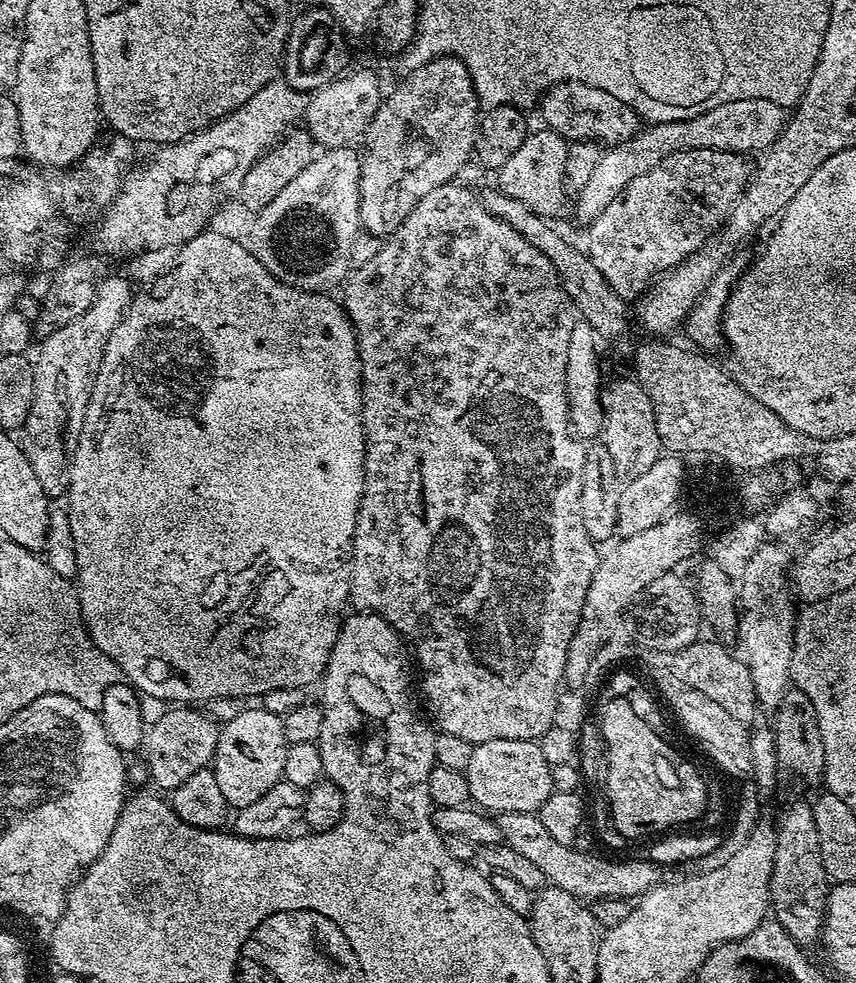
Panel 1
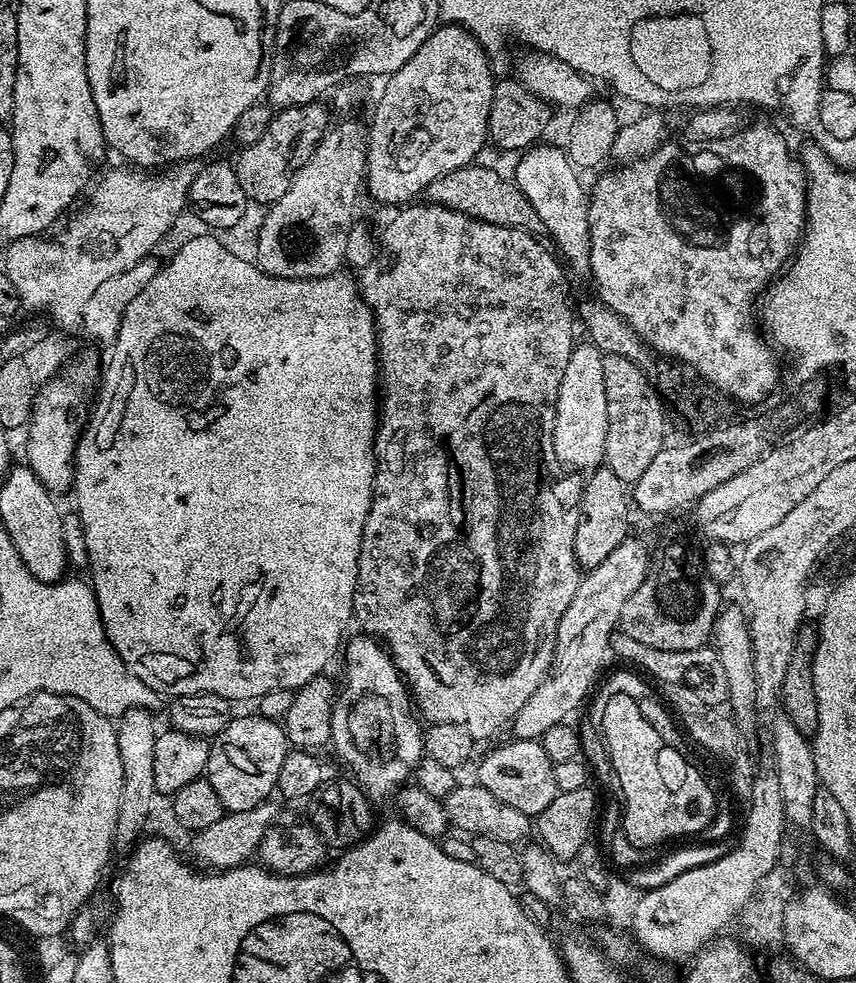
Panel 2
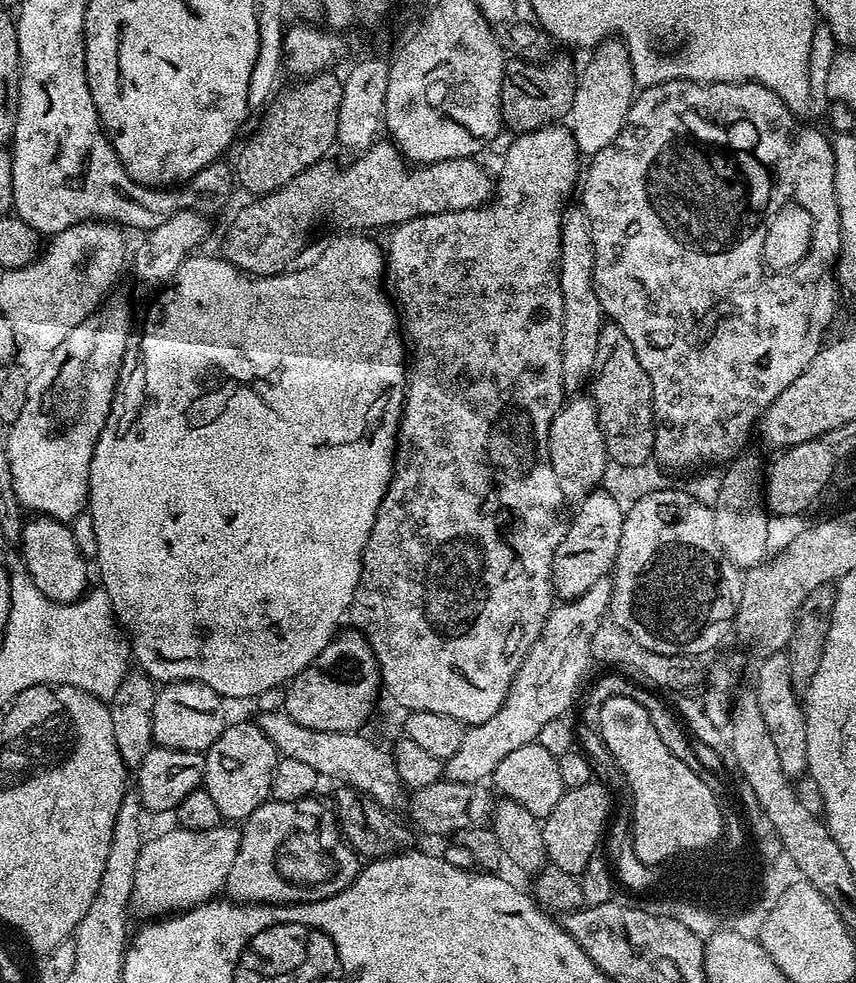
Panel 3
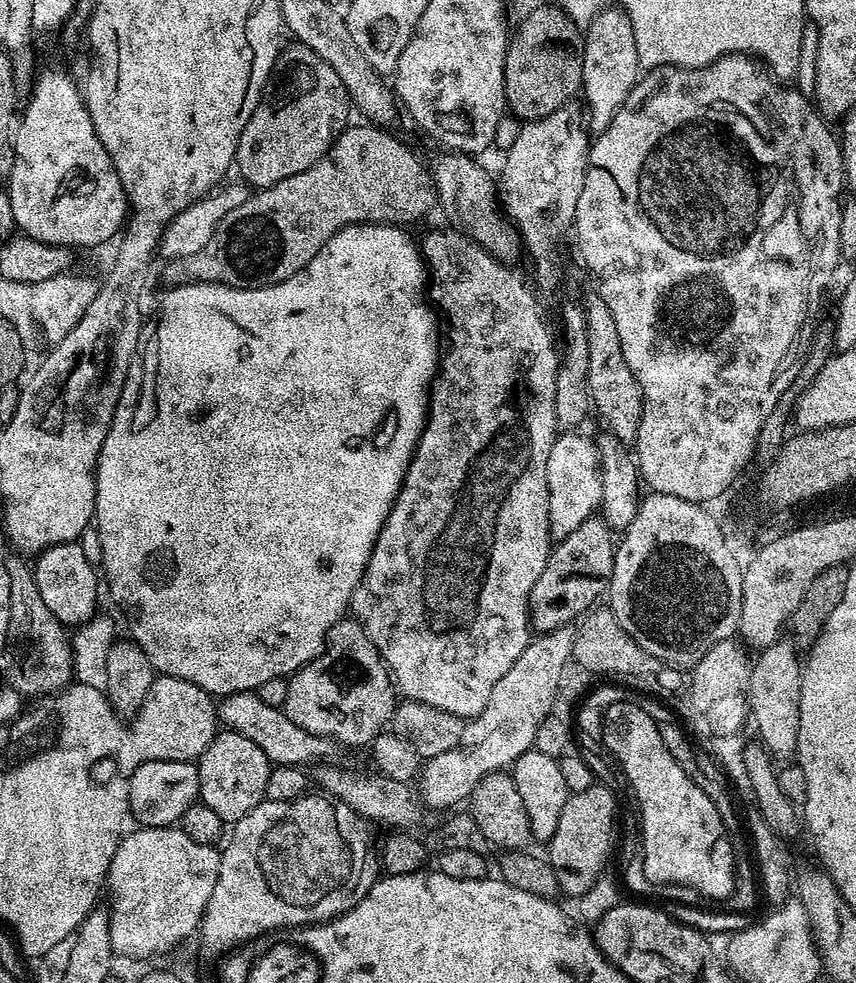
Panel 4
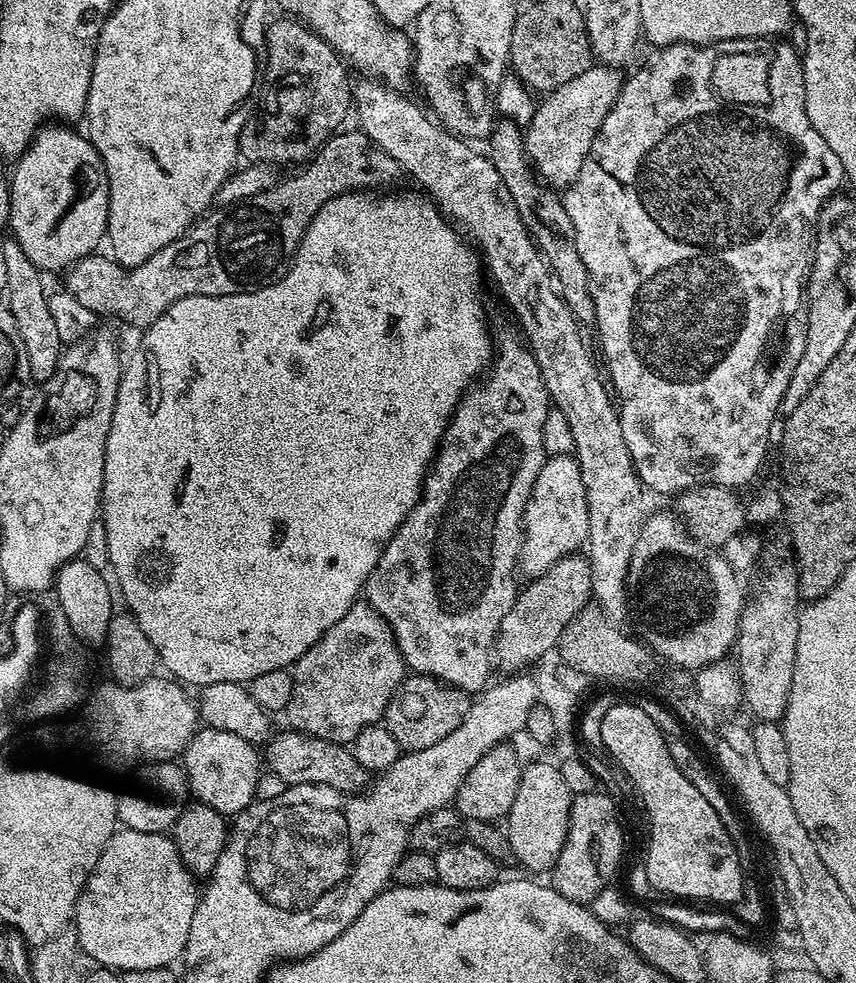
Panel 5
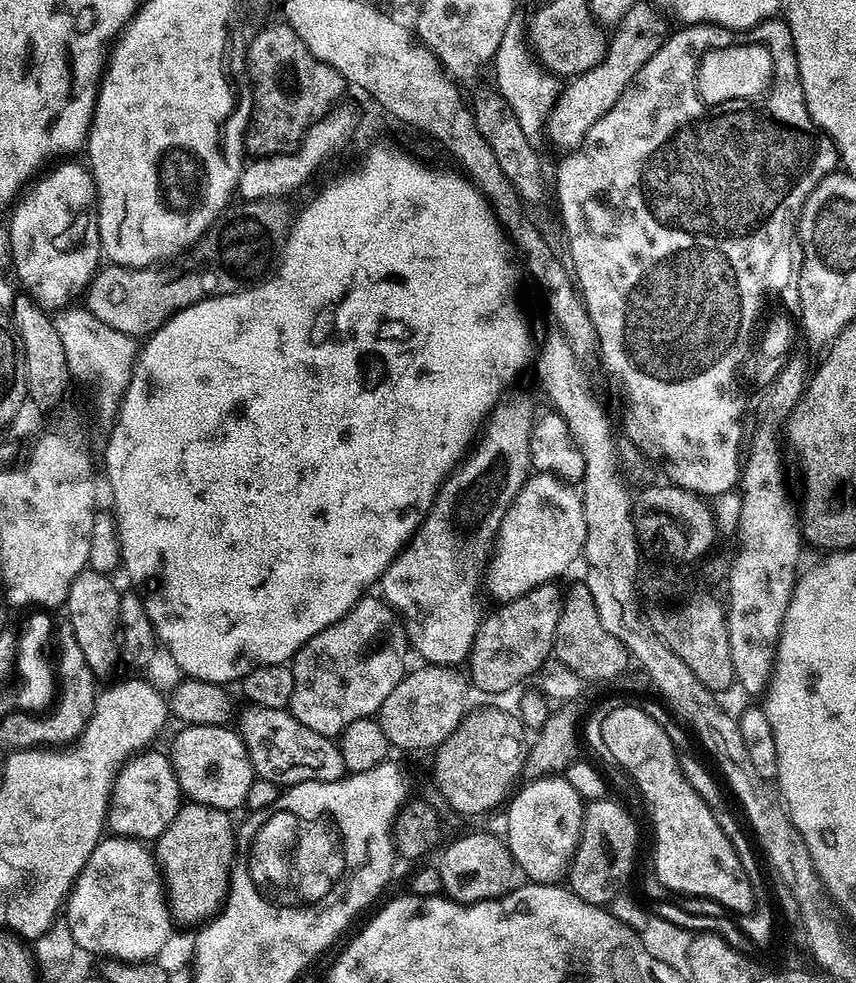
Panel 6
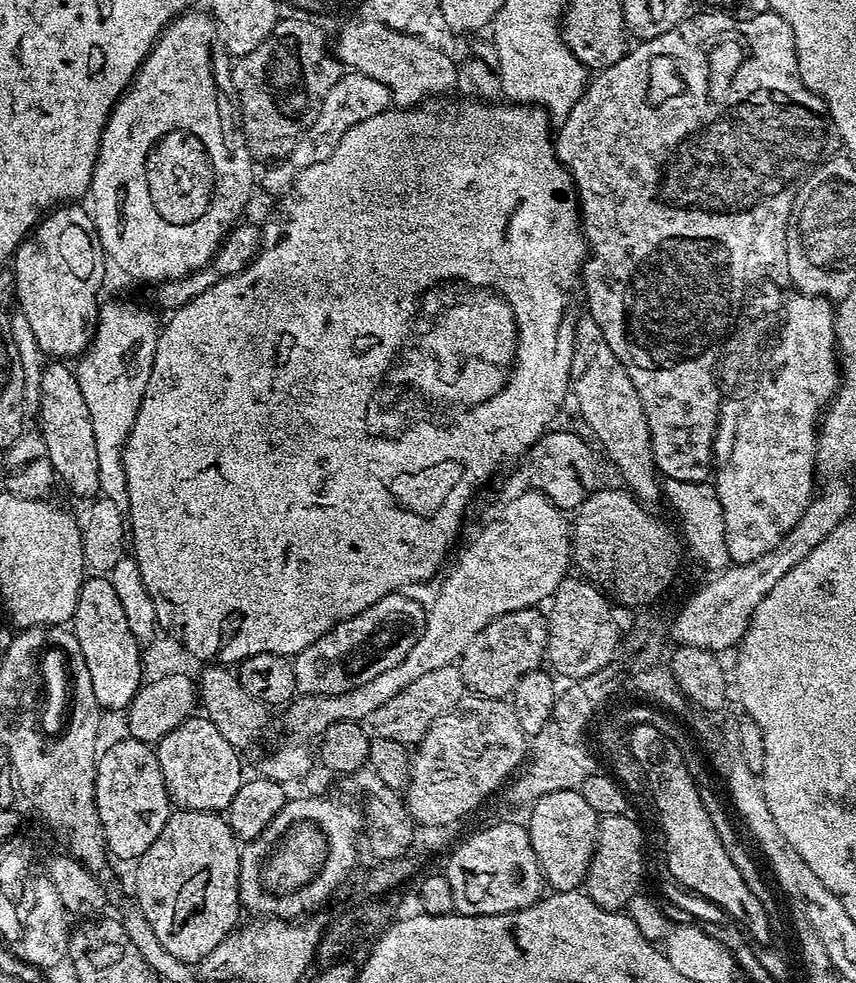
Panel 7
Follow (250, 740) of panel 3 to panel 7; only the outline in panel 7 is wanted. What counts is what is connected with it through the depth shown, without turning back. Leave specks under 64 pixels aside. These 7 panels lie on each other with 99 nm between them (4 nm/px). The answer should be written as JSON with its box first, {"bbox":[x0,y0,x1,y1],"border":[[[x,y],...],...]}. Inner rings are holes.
{"bbox":[155,714,246,813],"border":[[[196,714],[183,720],[174,730],[170,730],[155,745],[158,766],[162,766],[162,778],[168,787],[168,795],[177,809],[190,812],[223,813],[234,802],[234,794],[238,794],[241,784],[246,779],[244,768],[240,765],[241,753],[222,734],[218,734],[218,726],[214,726],[203,715]]]}

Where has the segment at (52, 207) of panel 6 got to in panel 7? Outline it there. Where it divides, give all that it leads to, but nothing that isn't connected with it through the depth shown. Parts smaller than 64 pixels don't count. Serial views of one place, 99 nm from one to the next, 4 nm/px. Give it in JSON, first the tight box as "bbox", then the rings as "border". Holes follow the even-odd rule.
{"bbox":[14,206,104,358],"border":[[[57,206],[36,225],[34,231],[16,249],[14,271],[16,274],[16,300],[18,310],[26,314],[34,330],[34,338],[48,358],[79,358],[84,355],[92,336],[96,333],[98,299],[96,295],[104,284],[104,248],[96,233],[89,209],[80,206]]]}

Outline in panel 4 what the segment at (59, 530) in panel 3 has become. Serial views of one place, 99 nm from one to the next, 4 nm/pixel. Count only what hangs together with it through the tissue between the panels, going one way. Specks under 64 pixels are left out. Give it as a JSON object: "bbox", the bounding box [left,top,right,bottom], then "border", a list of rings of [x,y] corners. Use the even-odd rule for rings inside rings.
{"bbox":[34,542,102,626],"border":[[[79,542],[52,544],[34,560],[34,573],[38,591],[46,607],[66,626],[87,624],[97,615],[96,595],[102,592],[102,580],[97,565],[86,560]]]}

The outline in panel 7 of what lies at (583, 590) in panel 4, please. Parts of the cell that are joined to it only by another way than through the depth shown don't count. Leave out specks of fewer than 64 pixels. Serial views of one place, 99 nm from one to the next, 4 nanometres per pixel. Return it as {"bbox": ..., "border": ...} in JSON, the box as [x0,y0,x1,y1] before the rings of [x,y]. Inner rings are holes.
{"bbox":[458,607,548,700],"border":[[[539,607],[502,614],[486,625],[466,646],[458,667],[469,693],[495,700],[511,697],[520,679],[545,663],[548,650],[548,621]]]}

